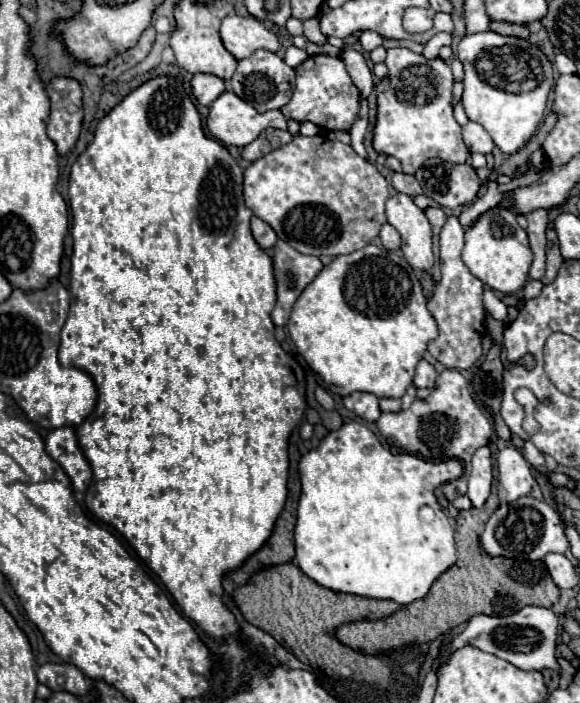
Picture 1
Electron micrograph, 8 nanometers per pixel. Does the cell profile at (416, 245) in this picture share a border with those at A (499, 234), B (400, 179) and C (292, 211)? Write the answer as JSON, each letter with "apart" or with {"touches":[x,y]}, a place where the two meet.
{"A":"apart","B":{"touches":[403,193]},"C":{"touches":[384,207]}}

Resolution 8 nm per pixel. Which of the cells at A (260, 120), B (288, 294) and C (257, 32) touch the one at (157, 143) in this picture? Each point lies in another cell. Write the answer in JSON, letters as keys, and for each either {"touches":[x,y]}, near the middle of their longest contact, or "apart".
{"A":{"touches":[212,136]},"B":{"touches":[275,289]},"C":"apart"}

